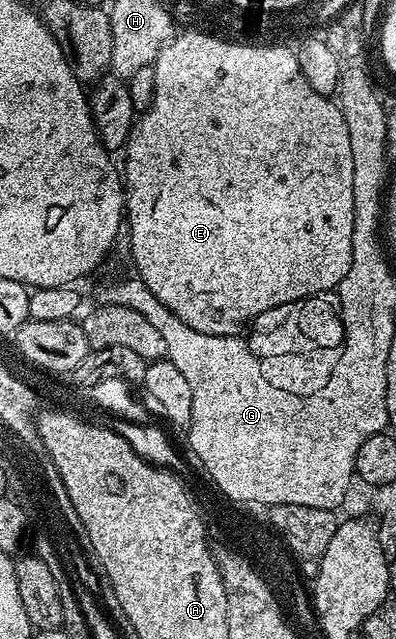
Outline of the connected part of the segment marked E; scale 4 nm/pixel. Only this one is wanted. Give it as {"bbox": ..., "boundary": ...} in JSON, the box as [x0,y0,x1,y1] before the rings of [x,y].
{"bbox":[125,30,353,336],"boundary":[[[198,30],[180,31],[172,36],[169,43],[159,52],[155,60],[153,71],[155,74],[155,97],[150,108],[142,113],[135,121],[135,127],[131,130],[131,137],[127,140],[125,155],[127,155],[127,172],[125,168],[125,232],[131,235],[131,260],[135,263],[138,279],[145,282],[145,286],[185,326],[193,326],[201,334],[217,334],[218,336],[233,336],[240,330],[246,329],[252,320],[255,320],[265,310],[273,310],[273,306],[281,306],[285,302],[297,302],[306,296],[321,296],[338,289],[341,278],[349,274],[349,266],[353,258],[353,150],[349,150],[349,126],[345,126],[345,118],[338,103],[332,97],[317,94],[309,82],[305,82],[305,74],[301,74],[299,57],[295,52],[289,54],[285,51],[276,51],[268,44],[264,49],[237,48],[221,42],[221,38],[215,38],[209,33]]]}

